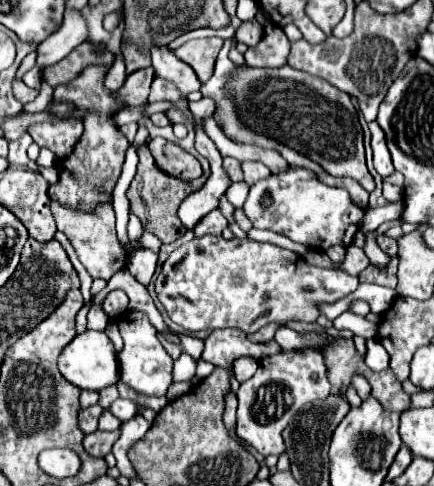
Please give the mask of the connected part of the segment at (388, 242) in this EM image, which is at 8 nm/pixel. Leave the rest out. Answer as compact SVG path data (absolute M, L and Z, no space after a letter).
M382 234L382 236L376 238L376 242L378 242L378 246L380 246L388 256L396 256L396 252L398 252L398 244L396 244L394 238L388 238L386 234Z

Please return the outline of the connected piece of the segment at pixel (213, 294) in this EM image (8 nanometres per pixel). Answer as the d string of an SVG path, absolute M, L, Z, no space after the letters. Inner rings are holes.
M202 236L174 250L162 264L162 270L154 282L156 296L168 312L170 320L182 326L186 332L216 330L216 328L238 328L246 334L258 332L262 326L276 322L286 326L288 322L316 322L320 316L320 304L334 304L358 288L358 278L344 270L316 268L310 266L302 256L278 248L274 244L256 242L250 238L224 240L222 236ZM236 272L244 274L244 284L236 284Z

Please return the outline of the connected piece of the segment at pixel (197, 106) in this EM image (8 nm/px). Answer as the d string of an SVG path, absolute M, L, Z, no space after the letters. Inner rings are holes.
M202 98L200 102L188 102L188 108L196 118L208 118L214 112L214 102L210 98Z

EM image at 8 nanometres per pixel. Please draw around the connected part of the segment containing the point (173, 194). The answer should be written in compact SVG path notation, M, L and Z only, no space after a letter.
M146 144L136 146L136 154L140 158L138 172L136 172L132 184L130 184L128 192L126 192L126 196L130 200L130 212L140 218L144 230L148 230L150 234L158 236L164 244L174 242L174 240L178 240L186 232L184 224L180 222L180 218L176 214L178 206L182 204L182 200L190 192L200 190L200 186L206 182L206 176L200 176L200 178L196 178L192 182L184 182L180 178L172 178L170 174L162 174L162 170L156 166L156 162L154 162L154 158L152 158L152 154L150 154Z

